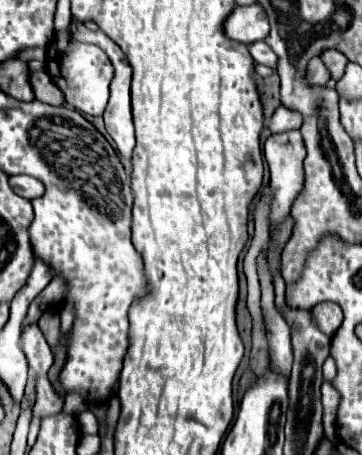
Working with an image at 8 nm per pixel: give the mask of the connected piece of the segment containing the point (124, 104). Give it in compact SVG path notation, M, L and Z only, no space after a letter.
M73 21L73 23L71 23L71 33L73 33L73 37L75 37L77 41L93 43L93 45L97 45L99 49L103 49L103 51L109 55L109 59L111 59L111 63L113 63L113 67L115 67L115 75L113 75L113 81L111 81L111 99L109 99L109 105L107 105L107 109L105 109L105 113L103 113L103 119L105 119L105 125L107 125L109 135L113 137L113 141L119 143L117 147L119 147L121 157L123 157L125 161L129 161L129 159L131 159L131 153L133 153L133 145L135 145L135 131L133 131L133 121L131 121L131 99L129 99L131 67L129 67L125 55L121 53L121 49L119 49L107 35L103 35L101 31L89 31L83 23Z

